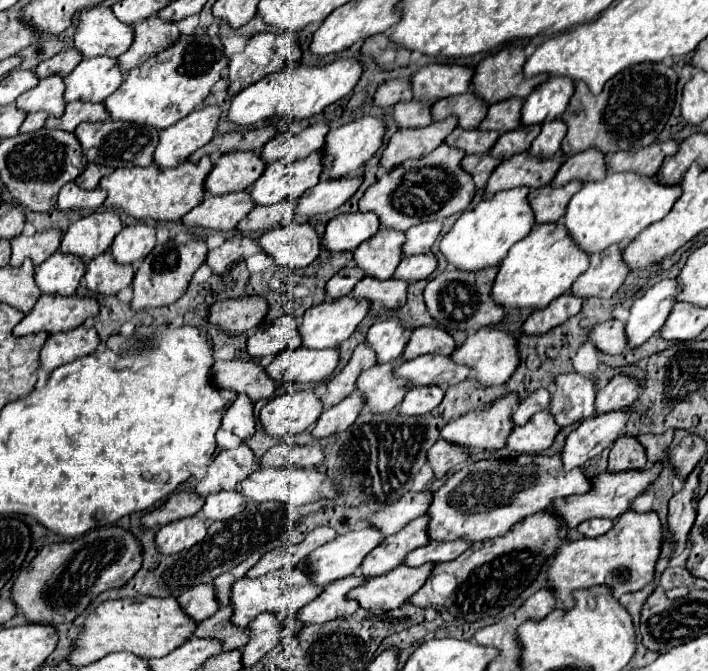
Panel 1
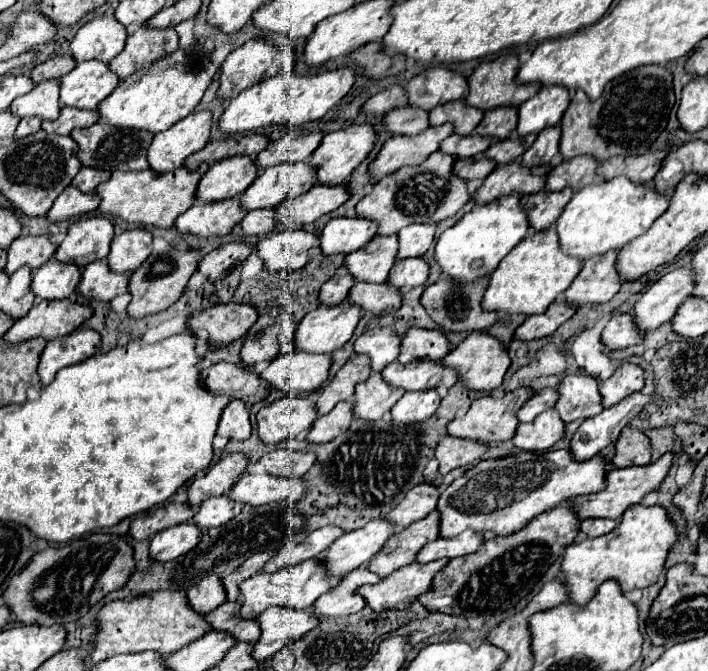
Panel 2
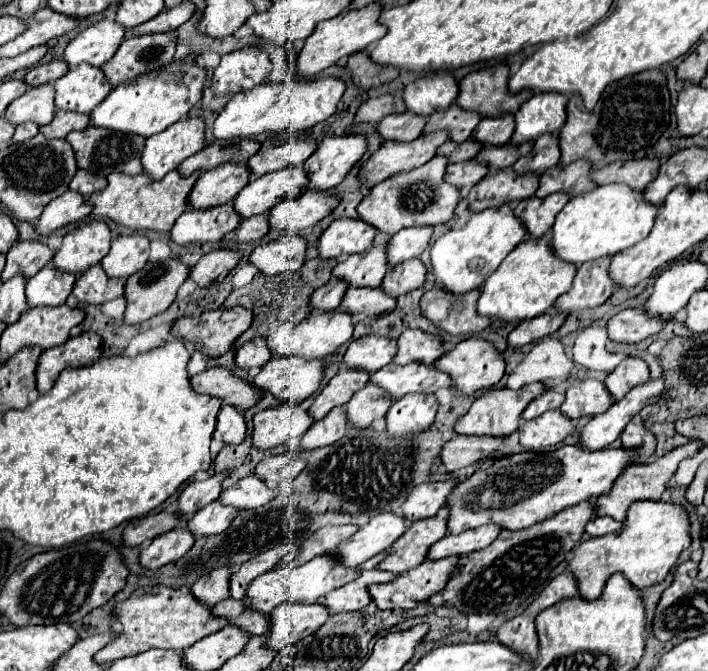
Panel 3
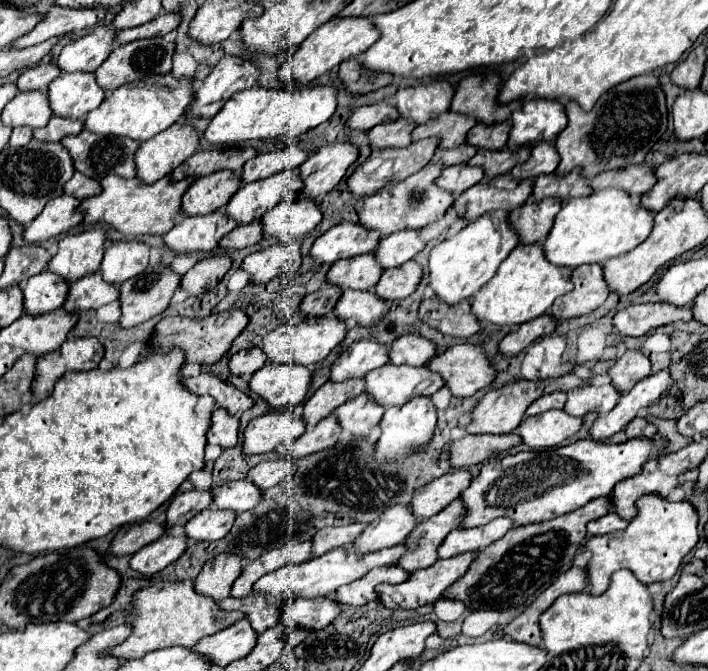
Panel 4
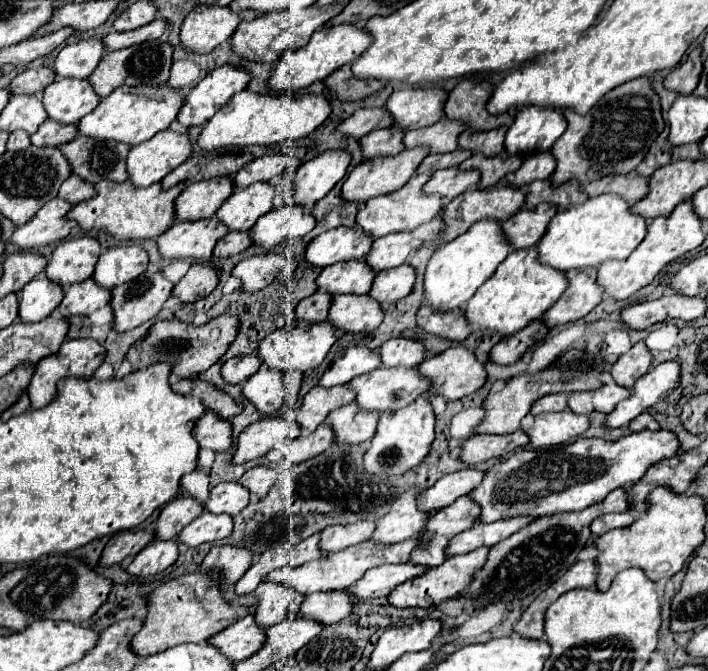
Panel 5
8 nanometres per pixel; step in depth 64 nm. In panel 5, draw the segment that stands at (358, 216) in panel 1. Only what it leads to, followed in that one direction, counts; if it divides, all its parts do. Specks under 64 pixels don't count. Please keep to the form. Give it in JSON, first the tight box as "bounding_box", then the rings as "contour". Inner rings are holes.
{"bounding_box":[306,226,374,268],"contour":[[[338,226],[320,234],[308,244],[306,260],[320,268],[336,262],[358,260],[370,252],[372,242],[374,242],[374,236],[366,234],[360,228],[356,230],[348,226]]]}

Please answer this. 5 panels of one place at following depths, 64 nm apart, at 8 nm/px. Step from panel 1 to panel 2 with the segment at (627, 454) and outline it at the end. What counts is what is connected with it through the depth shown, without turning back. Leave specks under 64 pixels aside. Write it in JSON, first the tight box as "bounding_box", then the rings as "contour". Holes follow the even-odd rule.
{"bounding_box":[612,426,650,468],"contour":[[[626,426],[620,438],[616,440],[612,468],[646,466],[648,462],[650,462],[650,440],[642,432],[636,432],[634,428]]]}

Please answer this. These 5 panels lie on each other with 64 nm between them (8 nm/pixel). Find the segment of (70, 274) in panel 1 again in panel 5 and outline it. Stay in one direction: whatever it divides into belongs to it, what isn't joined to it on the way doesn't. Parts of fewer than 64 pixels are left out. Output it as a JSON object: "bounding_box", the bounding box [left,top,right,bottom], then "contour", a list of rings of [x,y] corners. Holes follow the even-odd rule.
{"bounding_box":[20,276,64,322],"contour":[[[36,276],[20,292],[20,320],[38,322],[50,316],[64,298],[60,284],[48,280],[46,276]]]}

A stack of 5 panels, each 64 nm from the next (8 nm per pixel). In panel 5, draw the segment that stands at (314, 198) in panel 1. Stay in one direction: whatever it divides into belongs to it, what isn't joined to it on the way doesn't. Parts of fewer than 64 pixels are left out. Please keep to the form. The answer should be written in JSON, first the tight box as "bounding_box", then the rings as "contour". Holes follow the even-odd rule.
{"bounding_box":[252,206,316,250],"contour":[[[278,206],[252,226],[254,244],[272,250],[286,238],[302,238],[316,226],[316,218],[306,206]]]}

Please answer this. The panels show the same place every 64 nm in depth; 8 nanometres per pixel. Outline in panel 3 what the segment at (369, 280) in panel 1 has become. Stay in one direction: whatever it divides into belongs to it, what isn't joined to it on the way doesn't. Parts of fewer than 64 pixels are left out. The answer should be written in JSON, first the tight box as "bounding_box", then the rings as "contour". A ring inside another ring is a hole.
{"bounding_box":[342,288,396,318],"contour":[[[348,288],[342,304],[342,310],[352,312],[356,318],[376,318],[380,314],[392,312],[396,308],[396,298],[388,296],[382,288]]]}

